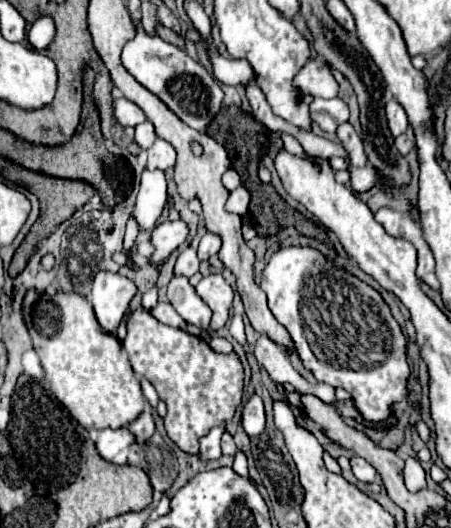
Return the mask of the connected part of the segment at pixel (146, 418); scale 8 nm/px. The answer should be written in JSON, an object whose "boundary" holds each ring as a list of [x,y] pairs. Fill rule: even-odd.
{"boundary":[[[142,412],[138,416],[138,420],[134,420],[130,426],[128,426],[130,434],[134,434],[134,440],[136,442],[146,442],[152,434],[154,434],[154,418],[150,412]]]}

